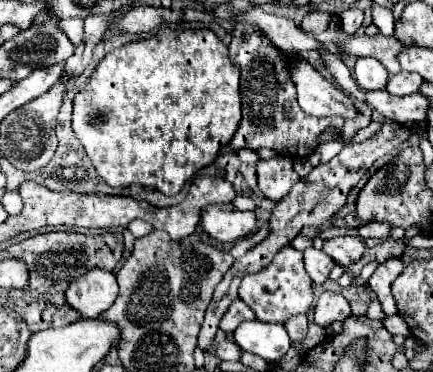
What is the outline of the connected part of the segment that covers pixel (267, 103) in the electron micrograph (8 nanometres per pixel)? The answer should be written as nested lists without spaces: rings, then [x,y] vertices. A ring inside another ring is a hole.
[[[236,24],[230,42],[230,60],[242,70],[242,120],[230,142],[230,148],[238,152],[240,148],[274,148],[284,156],[294,160],[312,154],[318,146],[318,132],[322,128],[342,128],[342,118],[314,118],[302,112],[296,102],[296,88],[290,76],[286,76],[286,58],[280,50],[264,38],[256,26]]]

